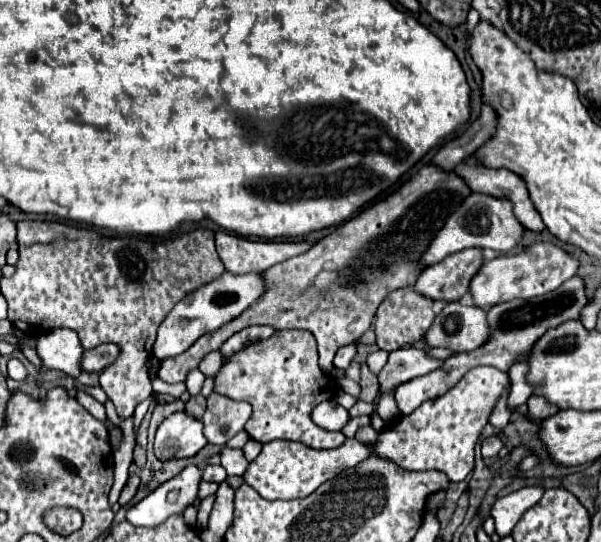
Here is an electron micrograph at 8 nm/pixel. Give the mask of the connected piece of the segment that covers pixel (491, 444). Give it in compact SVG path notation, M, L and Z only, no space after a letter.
M489 436L489 438L485 438L483 444L481 444L481 454L483 454L483 458L495 456L501 448L503 448L503 440L501 440L499 436Z

